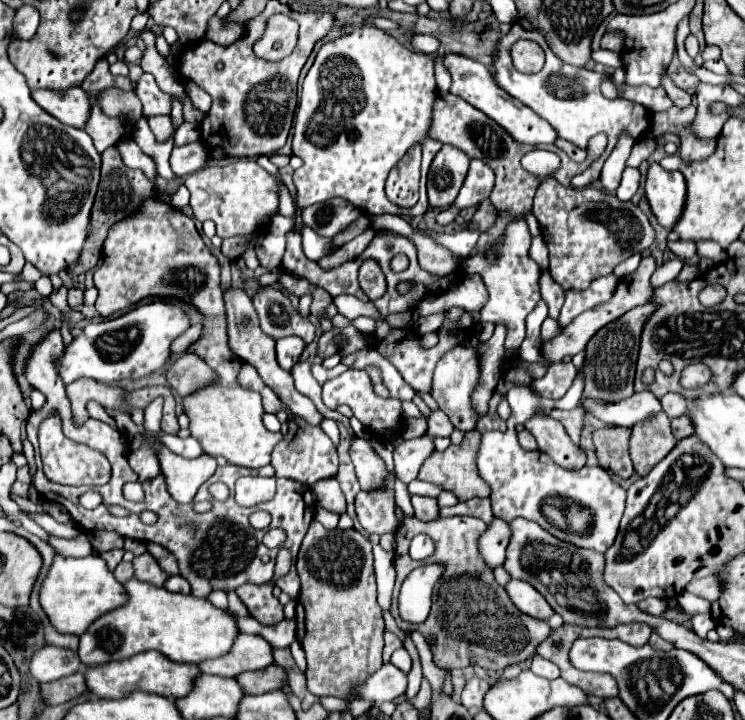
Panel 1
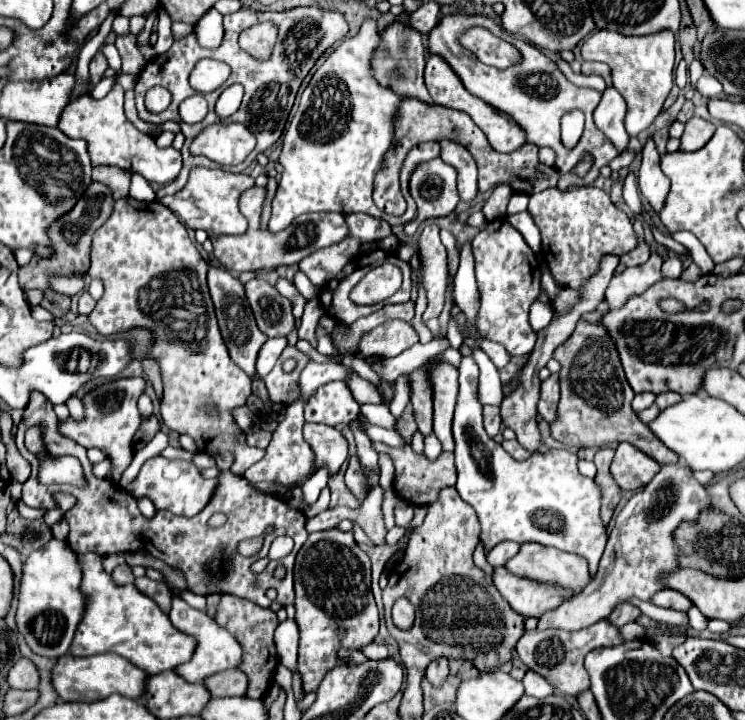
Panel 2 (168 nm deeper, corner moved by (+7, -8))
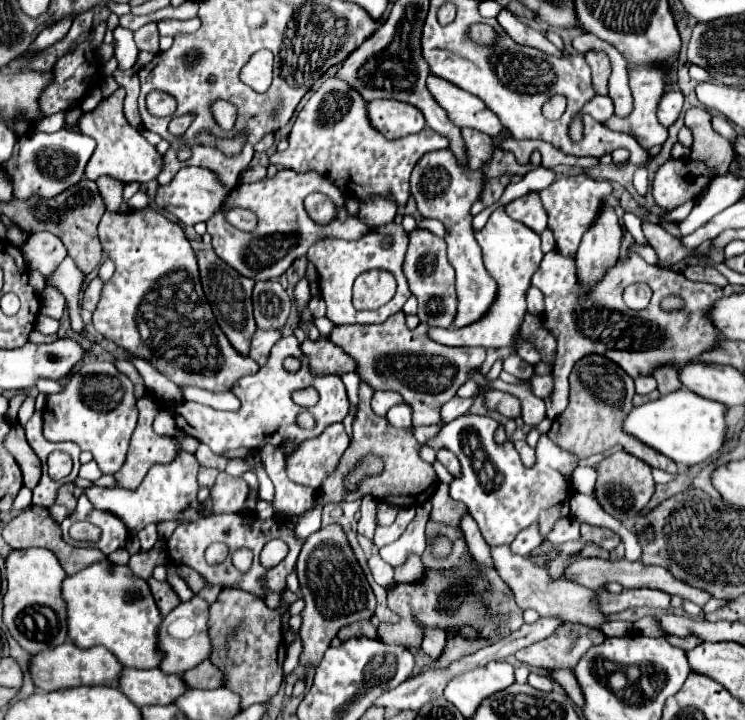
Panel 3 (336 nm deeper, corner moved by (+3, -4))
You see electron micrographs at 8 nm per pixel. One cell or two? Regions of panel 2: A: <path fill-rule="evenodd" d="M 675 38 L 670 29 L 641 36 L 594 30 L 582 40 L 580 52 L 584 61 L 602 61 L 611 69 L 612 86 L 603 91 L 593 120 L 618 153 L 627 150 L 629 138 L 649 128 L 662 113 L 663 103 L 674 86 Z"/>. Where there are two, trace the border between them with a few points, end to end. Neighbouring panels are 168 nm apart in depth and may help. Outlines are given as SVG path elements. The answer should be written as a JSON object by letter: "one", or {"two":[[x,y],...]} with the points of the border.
{"A":{"two":[[612,86],[626,103],[624,129],[630,136]]}}

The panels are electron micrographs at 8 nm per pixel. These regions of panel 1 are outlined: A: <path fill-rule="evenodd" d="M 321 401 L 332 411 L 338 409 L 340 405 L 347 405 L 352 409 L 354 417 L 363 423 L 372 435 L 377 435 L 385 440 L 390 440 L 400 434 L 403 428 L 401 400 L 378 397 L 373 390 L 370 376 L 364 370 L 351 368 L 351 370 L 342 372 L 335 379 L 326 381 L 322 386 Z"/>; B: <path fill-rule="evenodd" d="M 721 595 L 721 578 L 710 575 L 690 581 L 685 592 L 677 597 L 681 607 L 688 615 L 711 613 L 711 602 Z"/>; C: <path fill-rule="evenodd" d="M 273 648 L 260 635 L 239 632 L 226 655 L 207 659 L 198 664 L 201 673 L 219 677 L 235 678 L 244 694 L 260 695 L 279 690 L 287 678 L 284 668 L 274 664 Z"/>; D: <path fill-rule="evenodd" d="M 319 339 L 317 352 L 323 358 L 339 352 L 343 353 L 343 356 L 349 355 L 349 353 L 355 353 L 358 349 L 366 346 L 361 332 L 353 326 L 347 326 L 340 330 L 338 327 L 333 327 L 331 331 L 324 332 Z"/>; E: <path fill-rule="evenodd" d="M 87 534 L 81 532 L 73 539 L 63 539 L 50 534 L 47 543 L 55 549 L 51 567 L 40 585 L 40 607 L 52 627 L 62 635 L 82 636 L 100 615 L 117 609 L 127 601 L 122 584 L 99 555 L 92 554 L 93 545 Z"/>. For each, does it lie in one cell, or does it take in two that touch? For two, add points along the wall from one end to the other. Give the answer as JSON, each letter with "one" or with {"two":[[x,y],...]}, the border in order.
{"A":"one","B":{"two":[[685,592],[689,591],[711,601]]},"C":{"two":[[273,664],[258,670],[241,672],[235,678]]},"D":"one","E":{"two":[[55,552],[58,551],[66,556],[80,558],[91,554]]}}

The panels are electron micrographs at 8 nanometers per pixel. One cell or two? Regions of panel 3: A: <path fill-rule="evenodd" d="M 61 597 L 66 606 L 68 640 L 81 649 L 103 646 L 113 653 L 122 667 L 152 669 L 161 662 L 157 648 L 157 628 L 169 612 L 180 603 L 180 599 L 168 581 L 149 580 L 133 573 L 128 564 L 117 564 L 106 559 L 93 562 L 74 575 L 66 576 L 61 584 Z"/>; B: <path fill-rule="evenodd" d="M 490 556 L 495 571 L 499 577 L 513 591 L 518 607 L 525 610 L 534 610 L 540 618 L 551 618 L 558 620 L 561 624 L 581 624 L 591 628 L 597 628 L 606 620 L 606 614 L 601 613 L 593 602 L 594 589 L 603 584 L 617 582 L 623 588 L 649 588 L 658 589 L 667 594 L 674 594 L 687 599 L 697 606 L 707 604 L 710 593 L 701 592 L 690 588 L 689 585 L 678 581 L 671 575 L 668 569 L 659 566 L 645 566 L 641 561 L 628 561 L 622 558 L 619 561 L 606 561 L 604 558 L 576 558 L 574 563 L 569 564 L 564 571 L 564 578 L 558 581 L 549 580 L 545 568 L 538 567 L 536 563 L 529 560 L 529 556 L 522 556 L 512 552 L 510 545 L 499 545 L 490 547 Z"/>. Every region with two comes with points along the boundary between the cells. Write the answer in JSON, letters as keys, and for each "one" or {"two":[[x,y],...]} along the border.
{"A":{"two":[[148,580],[147,583],[151,596],[158,612],[163,617]]},"B":{"two":[[564,578],[578,582],[593,590]]}}

